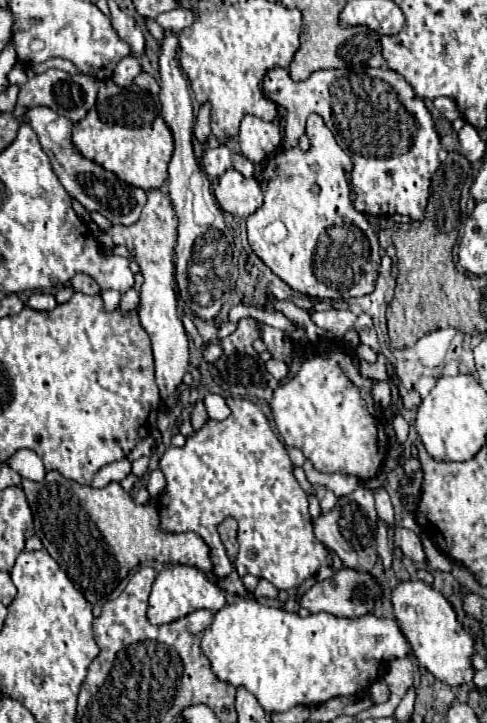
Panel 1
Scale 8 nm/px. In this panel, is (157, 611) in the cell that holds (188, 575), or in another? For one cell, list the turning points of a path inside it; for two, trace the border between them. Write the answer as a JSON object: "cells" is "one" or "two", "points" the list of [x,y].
{"cells":"one","points":[[160,588]]}

